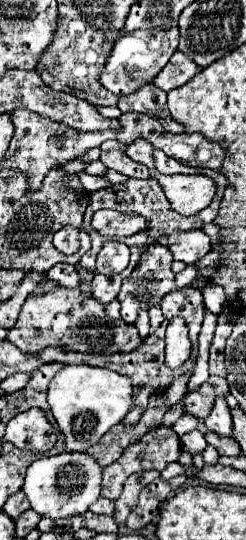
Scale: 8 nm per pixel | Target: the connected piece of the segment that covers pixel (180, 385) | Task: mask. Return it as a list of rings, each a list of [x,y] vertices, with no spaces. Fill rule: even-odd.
[[[189,372],[189,376],[179,376],[179,380],[175,380],[175,384],[171,384],[171,388],[167,388],[165,398],[167,398],[171,404],[177,404],[177,402],[187,394],[187,384],[189,384],[191,374],[193,374],[193,372]]]

